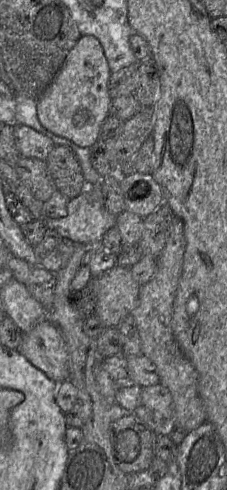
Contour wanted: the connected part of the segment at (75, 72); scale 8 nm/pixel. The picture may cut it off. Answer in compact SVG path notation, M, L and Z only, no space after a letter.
M81 36L38 99L37 114L41 125L78 146L91 147L99 139L100 127L109 115L112 101L108 91L110 75L111 70L100 41L95 36Z

